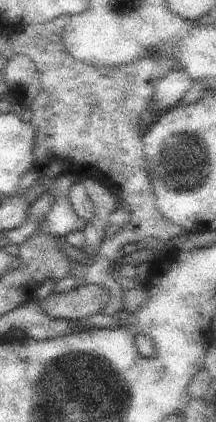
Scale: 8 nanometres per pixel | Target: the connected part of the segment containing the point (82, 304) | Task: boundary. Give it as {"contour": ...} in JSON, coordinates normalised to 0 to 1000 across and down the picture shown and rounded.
{"contour":[[[384,671],[301,694],[236,694],[190,713],[190,732],[236,756],[366,761],[449,746],[495,718],[495,690],[458,671]]]}

